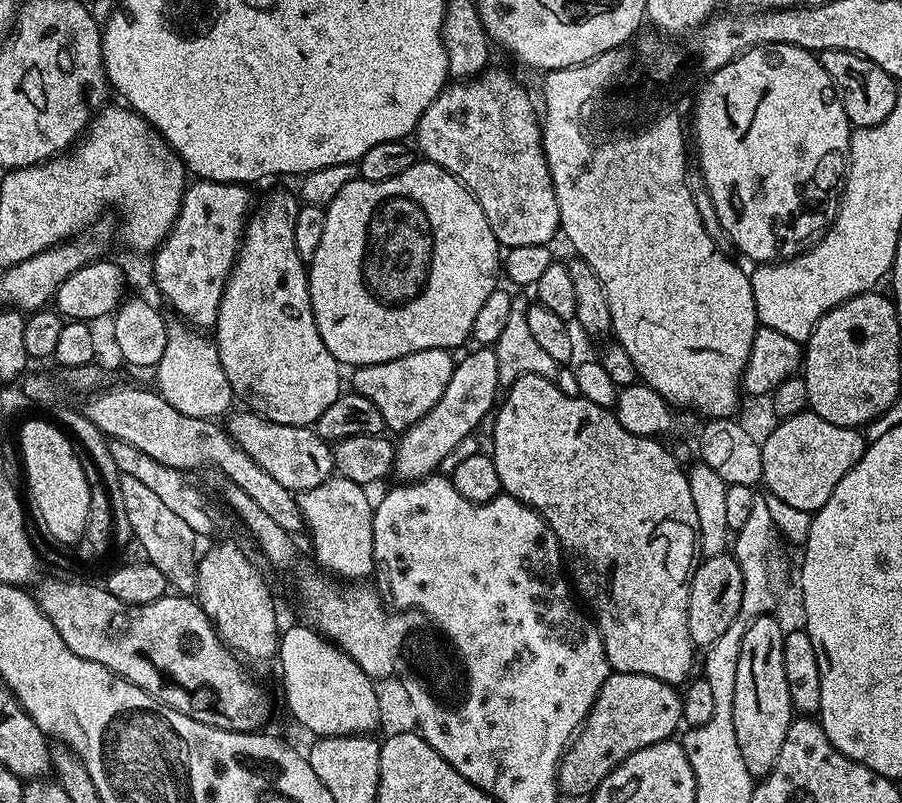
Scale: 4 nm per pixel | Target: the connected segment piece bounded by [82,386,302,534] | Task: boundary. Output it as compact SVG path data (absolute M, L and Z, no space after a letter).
M108 386L97 391L89 399L93 400L85 408L82 408L82 412L104 436L113 441L128 443L130 446L136 447L142 454L149 455L154 461L167 467L185 470L217 468L226 476L224 478L229 483L236 484L242 490L246 490L246 494L250 494L250 498L254 498L258 510L263 510L273 522L278 522L278 526L282 526L282 530L286 530L289 534L296 534L299 528L301 530L302 517L297 497L286 486L282 486L282 482L274 482L274 478L270 478L270 474L266 474L266 470L262 470L262 466L258 466L258 462L254 462L244 450L234 443L232 437L221 425L220 428L216 425L219 423L215 419L190 418L186 414L174 410L174 406L170 406L170 402L161 398L159 391L151 391L147 392L144 388L111 388Z

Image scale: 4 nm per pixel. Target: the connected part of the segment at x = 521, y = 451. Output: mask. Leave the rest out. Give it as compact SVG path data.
M538 374L519 376L517 381L506 388L508 397L499 401L494 412L492 424L492 449L490 455L494 462L494 470L498 470L498 482L507 495L527 508L532 508L554 530L560 543L563 563L567 575L574 585L575 591L582 597L583 603L593 608L594 623L600 631L602 646L606 650L608 666L612 672L626 674L646 674L650 678L658 678L673 686L680 686L693 675L692 651L694 645L688 629L688 603L690 602L690 582L694 571L694 561L698 556L699 542L698 515L694 508L693 495L690 494L688 473L682 464L675 460L671 451L659 444L659 439L651 436L639 436L623 429L609 409L595 405L579 394L567 396L558 383Z

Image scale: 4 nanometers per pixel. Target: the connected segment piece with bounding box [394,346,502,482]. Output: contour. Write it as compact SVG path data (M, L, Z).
M476 346L469 356L459 357L458 363L453 367L452 377L442 394L442 398L435 404L422 419L414 426L407 428L405 432L399 433L398 443L395 445L396 459L394 461L395 475L400 475L399 479L404 482L422 480L425 476L433 475L436 468L484 419L489 419L490 413L497 407L498 395L496 391L501 391L498 376L498 358L496 357L495 347Z

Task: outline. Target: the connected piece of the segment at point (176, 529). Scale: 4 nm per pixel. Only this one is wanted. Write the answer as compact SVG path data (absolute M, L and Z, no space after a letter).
M121 475L119 486L126 515L130 518L130 527L134 536L147 549L149 564L158 566L158 570L162 570L162 574L168 579L169 585L177 593L195 593L196 566L198 563L197 534L186 522L178 518L177 514L174 514L145 483L138 482L137 478Z

